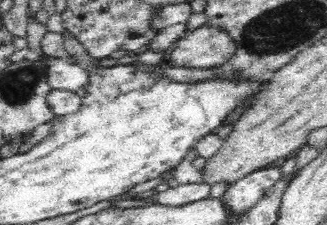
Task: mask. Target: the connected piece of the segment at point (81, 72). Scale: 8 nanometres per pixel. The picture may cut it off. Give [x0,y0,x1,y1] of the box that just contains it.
[47,58,89,92]

